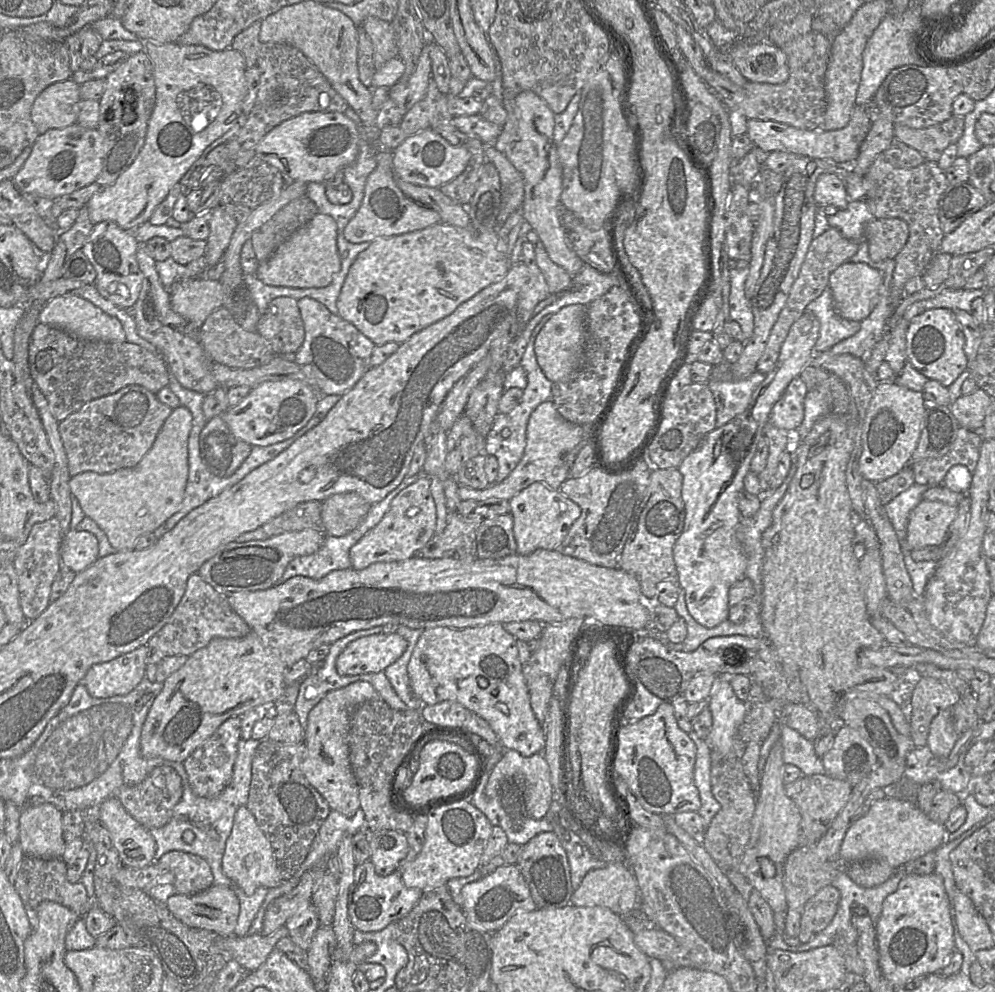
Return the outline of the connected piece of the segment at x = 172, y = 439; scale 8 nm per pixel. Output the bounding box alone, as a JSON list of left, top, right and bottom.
[70,406,192,551]

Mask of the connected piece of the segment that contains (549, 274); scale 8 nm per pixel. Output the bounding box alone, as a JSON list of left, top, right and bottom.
[527,229,572,294]

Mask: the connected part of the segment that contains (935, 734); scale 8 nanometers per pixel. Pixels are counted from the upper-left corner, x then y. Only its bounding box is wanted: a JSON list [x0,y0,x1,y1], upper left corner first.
[927,707,959,758]

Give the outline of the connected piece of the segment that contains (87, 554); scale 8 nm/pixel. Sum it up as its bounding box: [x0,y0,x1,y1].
[60,530,98,573]

